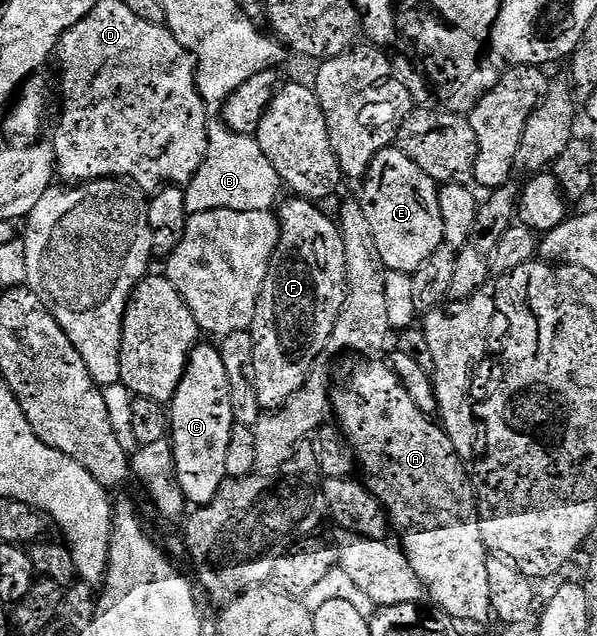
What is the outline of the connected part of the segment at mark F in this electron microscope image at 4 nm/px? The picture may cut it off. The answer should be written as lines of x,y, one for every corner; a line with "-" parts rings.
290,198
278,205
279,241
267,277
257,302
255,320
250,326
253,342
253,379
260,409
274,410
282,407
291,395
301,389
306,378
316,367
315,359
328,351
339,312
347,297
347,263
345,242
339,233
338,223
322,212
318,203
306,198

